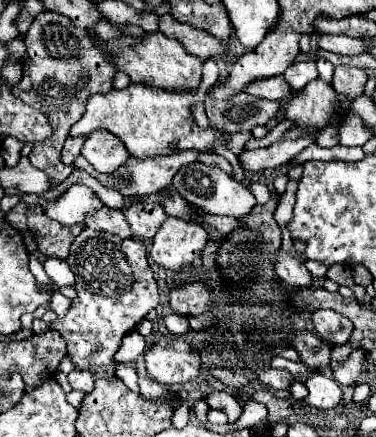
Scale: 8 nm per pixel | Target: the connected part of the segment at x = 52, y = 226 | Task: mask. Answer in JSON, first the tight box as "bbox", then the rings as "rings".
{"bbox":[27,207,81,259],"rings":[[[29,207],[27,211],[27,227],[35,237],[39,253],[45,255],[47,259],[51,257],[65,259],[69,253],[69,245],[81,233],[81,229],[61,229],[57,221],[49,221],[49,217],[41,213],[41,209],[33,207]]]}

